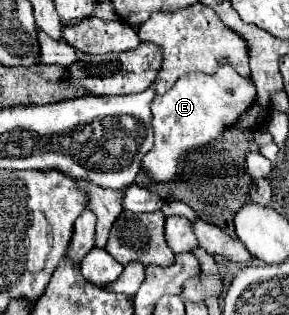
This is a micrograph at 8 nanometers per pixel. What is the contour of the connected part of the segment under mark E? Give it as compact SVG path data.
M224 64L216 74L190 74L182 76L174 88L166 94L158 94L152 102L152 128L154 128L154 148L142 160L142 168L156 180L168 182L176 176L176 166L182 154L206 146L216 140L224 128L232 126L236 118L246 112L246 108L256 100L256 88L250 78L242 78Z

